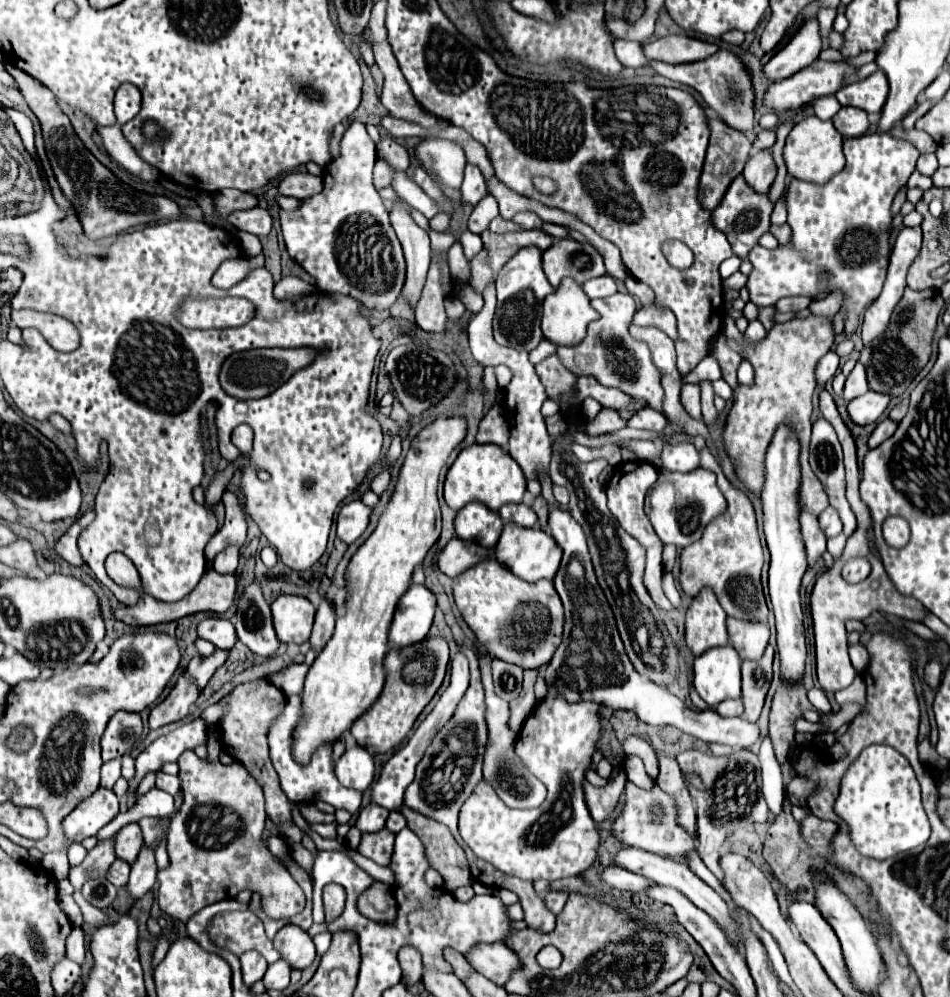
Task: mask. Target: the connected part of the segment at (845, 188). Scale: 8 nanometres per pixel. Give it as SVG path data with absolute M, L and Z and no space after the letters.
M867 133L867 135L861 135L861 137L849 137L843 141L843 153L845 153L845 169L841 173L837 173L827 185L815 185L815 183L805 183L805 181L799 181L799 179L793 179L789 183L789 189L787 189L787 209L789 209L789 217L787 217L787 223L791 225L791 239L787 245L783 245L781 249L763 249L759 244L753 247L749 251L749 261L753 265L753 271L749 273L747 277L747 283L745 283L745 289L749 291L749 299L757 305L757 307L767 307L767 305L775 305L781 297L791 297L791 295L803 295L803 297L809 297L809 299L821 299L821 297L827 297L831 293L837 293L841 291L843 293L843 303L841 303L841 311L845 313L845 335L853 335L857 331L857 325L859 325L859 315L863 313L865 307L869 307L881 293L883 289L883 281L885 281L885 275L887 275L887 265L889 265L889 235L891 235L891 203L893 203L893 197L895 193L907 183L909 175L913 173L915 169L915 163L917 163L917 157L919 157L919 151L907 143L907 141L899 141L899 139L893 139L891 135L887 133Z

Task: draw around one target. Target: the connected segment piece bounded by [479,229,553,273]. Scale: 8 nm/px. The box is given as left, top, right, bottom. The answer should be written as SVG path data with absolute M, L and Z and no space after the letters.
M523 229L517 233L501 233L501 235L483 231L479 237L483 241L483 247L489 253L487 263L495 273L499 272L519 249L535 245L537 249L545 251L553 243L553 237L549 233L545 233L543 229L531 229L531 231Z

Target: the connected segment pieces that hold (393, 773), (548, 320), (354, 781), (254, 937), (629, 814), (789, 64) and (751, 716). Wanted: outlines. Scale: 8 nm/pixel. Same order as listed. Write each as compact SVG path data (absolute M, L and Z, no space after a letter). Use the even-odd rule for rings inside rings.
M457 653L457 655L453 657L453 661L451 661L451 683L449 683L449 687L445 689L445 693L441 695L441 699L437 701L437 705L433 707L433 711L431 711L431 713L425 717L425 721L417 727L417 731L415 731L413 737L407 741L407 745L401 747L401 749L385 763L385 767L383 767L383 771L381 771L381 777L375 781L375 785L373 785L373 801L375 801L375 803L385 805L389 811L395 811L395 809L399 809L399 807L403 805L403 793L405 793L407 785L409 785L409 783L413 781L413 777L415 777L415 765L421 761L421 757L423 757L425 749L431 745L433 737L435 737L435 735L445 727L445 723L453 717L453 713L455 713L459 701L463 699L463 695L465 695L465 691L467 691L467 687L469 687L469 663L467 663L467 657L465 657L463 653Z
M565 277L565 281L561 281L561 285L549 297L545 297L545 301L543 301L541 329L543 329L545 339L551 341L553 345L557 345L557 347L559 345L573 347L573 345L579 345L583 341L587 323L591 323L597 317L599 317L599 313L589 305L589 297L585 295L583 287Z
M359 745L347 747L347 751L335 765L335 775L341 785L363 793L375 779L375 765L371 753Z
M223 911L217 913L207 925L209 939L233 955L241 957L245 951L259 951L267 963L275 963L279 953L267 939L263 923L251 911Z
M631 781L625 783L625 793L627 793L627 803L625 809L621 813L619 819L615 819L613 823L613 833L617 839L621 839L625 845L633 845L633 847L641 847L645 851L663 855L663 857L673 857L673 859L681 859L685 861L687 851L693 851L697 847L695 837L689 837L689 833L685 833L677 823L675 823L675 815L677 809L673 807L673 799L669 795L665 795L659 787L655 787L653 791L643 791L637 785L633 785ZM659 809L665 815L657 821L653 821L653 811Z
M809 19L793 35L793 39L763 65L763 75L771 83L787 79L793 73L811 65L819 57L819 53L821 53L819 23L817 19Z
M769 645L759 661L743 661L741 665L741 691L743 691L743 717L747 721L757 721L763 709L765 695L771 685L771 663L773 663L773 647Z

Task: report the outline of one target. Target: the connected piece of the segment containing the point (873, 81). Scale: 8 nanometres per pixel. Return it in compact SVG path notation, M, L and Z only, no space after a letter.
M877 69L873 75L869 75L867 79L861 79L855 85L845 85L841 87L835 97L841 105L851 105L851 107L859 107L867 113L879 113L885 105L889 93L889 85L887 85L887 77L881 69Z

